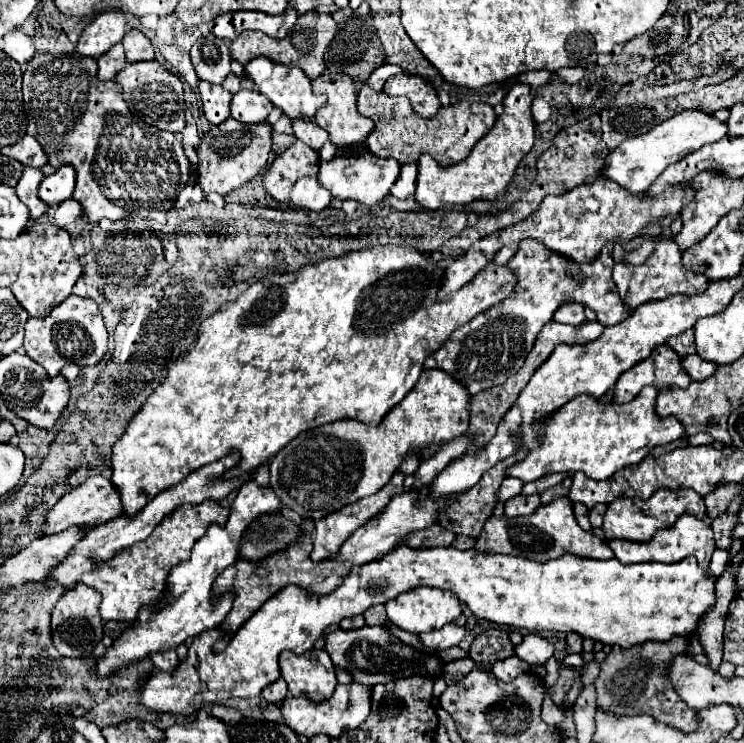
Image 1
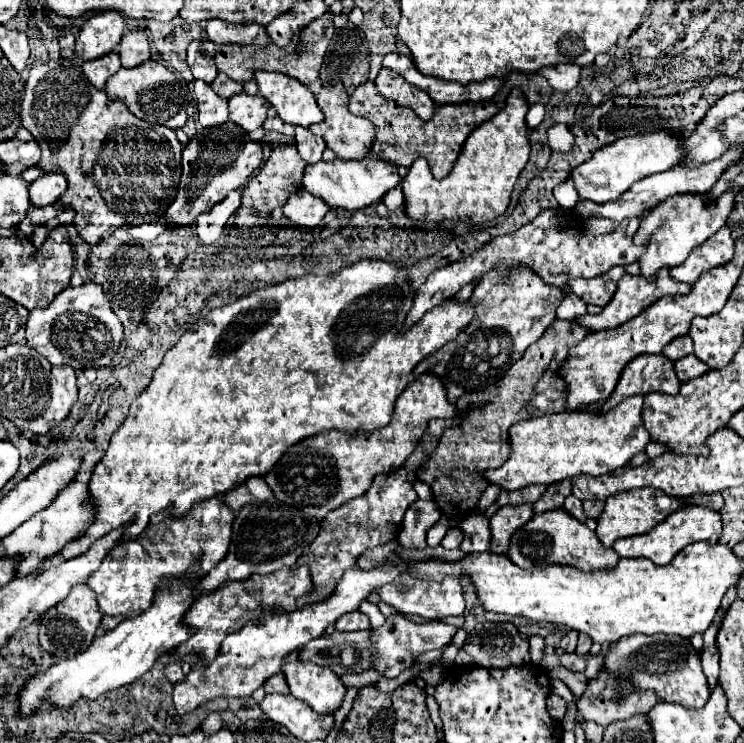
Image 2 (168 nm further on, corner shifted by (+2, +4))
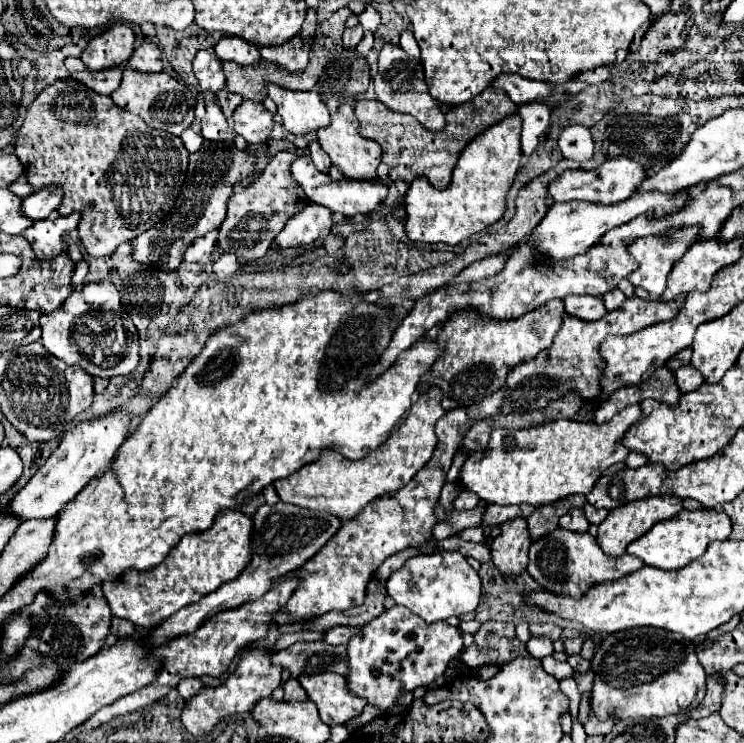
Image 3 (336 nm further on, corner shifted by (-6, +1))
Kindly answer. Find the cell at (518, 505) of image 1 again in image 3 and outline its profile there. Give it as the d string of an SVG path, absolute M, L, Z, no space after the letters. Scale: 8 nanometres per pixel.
M515 517L499 525L501 533L491 541L491 561L507 575L517 575L527 567L531 533L527 519Z

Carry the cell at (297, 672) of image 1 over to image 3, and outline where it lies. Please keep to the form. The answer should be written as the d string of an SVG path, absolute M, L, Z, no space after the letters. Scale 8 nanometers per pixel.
M337 673L299 675L299 683L307 697L317 705L321 719L331 727L357 717L367 705L363 697L357 697L347 689L347 679Z

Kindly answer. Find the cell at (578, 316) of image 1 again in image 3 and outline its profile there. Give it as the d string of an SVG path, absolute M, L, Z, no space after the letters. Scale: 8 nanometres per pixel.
M567 297L565 311L569 315L575 315L575 317L587 319L587 321L601 319L607 313L601 297Z

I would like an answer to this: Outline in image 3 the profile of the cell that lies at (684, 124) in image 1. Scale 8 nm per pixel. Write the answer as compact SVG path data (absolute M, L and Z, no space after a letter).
M625 155L609 157L603 165L599 165L593 171L583 171L583 169L565 171L559 179L555 179L555 183L551 183L549 197L553 201L573 201L573 199L577 199L577 201L589 201L589 203L601 203L601 205L621 203L623 199L637 193L639 185L649 177L647 169L649 167L645 167L643 163L633 161Z

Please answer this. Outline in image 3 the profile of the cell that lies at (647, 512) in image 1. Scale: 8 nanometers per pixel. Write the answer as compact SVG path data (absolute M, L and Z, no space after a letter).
M653 495L653 497L647 497L647 499L639 499L635 503L627 503L623 507L617 507L615 511L609 511L609 515L605 517L603 523L599 523L597 543L611 557L623 555L629 543L633 543L635 539L645 535L655 523L675 517L681 509L683 509L681 499L675 497L675 495Z

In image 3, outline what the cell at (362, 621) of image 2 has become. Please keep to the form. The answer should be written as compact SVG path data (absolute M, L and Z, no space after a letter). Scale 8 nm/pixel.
M347 625L347 627L333 627L333 629L329 629L327 633L325 633L325 643L333 643L333 645L345 645L345 643L349 643L349 639L355 635L355 633L359 633L359 629L363 629L363 627L359 627L359 625L355 625L355 627L351 627L351 625Z

